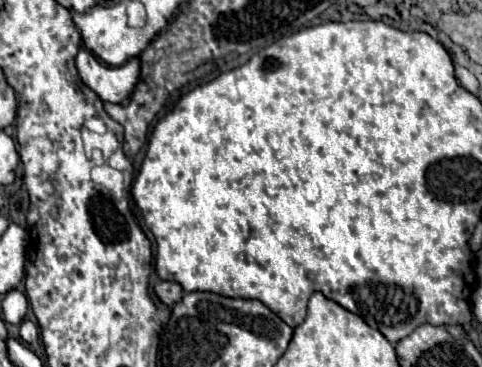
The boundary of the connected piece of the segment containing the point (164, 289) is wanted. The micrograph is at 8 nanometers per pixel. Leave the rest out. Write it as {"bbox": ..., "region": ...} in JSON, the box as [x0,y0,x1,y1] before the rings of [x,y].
{"bbox":[155,282,183,306],"region":[[[159,282],[159,284],[155,286],[155,294],[161,298],[163,304],[173,306],[173,304],[177,304],[177,302],[181,300],[183,288],[181,288],[179,282]]]}

